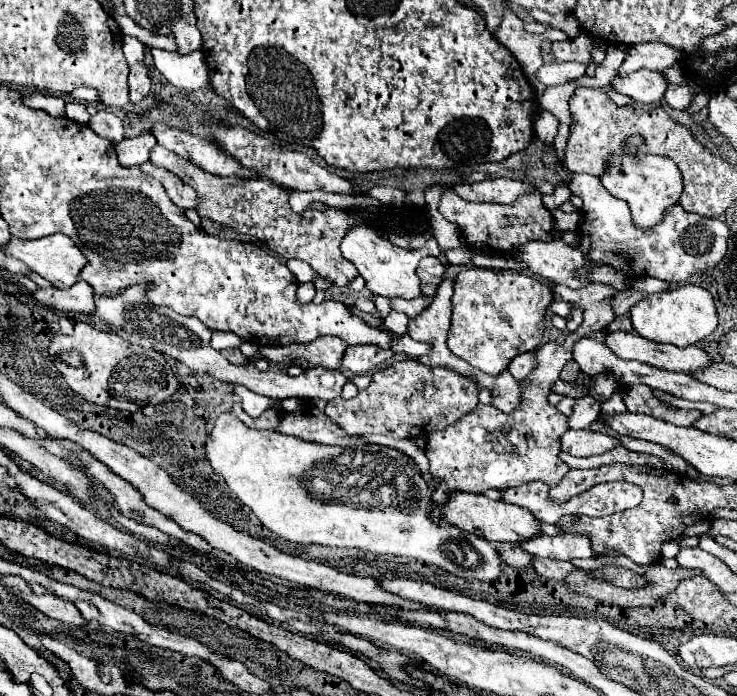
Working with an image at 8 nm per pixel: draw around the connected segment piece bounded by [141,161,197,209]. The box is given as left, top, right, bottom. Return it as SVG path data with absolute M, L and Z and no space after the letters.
M151 161L143 163L141 169L149 175L149 177L155 177L167 191L167 195L171 197L171 201L183 209L195 209L195 203L197 203L197 195L195 191L185 185L181 179L177 179L175 175L171 175L169 171L161 169L161 167L155 167Z

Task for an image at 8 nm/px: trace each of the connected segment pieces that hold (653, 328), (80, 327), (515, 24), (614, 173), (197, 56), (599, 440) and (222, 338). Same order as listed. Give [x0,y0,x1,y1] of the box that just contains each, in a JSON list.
[[629,283,717,347],[49,323,179,409],[493,9,543,75],[601,153,683,229],[153,49,209,89],[561,429,619,457],[211,333,243,351]]

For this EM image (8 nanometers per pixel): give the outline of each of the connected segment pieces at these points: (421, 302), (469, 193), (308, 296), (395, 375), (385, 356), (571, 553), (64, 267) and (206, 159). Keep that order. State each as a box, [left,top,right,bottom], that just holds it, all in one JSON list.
[[391,295,431,319],[453,179,535,203],[297,283,315,305],[325,359,477,439],[341,345,393,373],[521,533,593,561],[1,233,87,289],[153,123,257,179]]

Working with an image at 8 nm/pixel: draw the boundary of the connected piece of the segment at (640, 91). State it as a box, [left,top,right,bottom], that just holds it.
[611,69,669,103]

